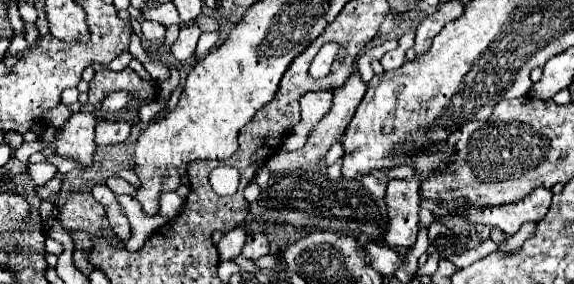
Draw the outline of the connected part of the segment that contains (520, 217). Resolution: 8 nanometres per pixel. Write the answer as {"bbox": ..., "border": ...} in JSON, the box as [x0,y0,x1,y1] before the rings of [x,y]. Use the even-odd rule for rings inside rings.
{"bbox":[462,187,552,235],"border":[[[536,187],[522,201],[510,205],[492,205],[486,209],[462,209],[462,217],[474,225],[482,223],[488,227],[500,227],[506,235],[514,235],[524,223],[538,223],[548,213],[550,201],[552,191],[546,187]]]}

